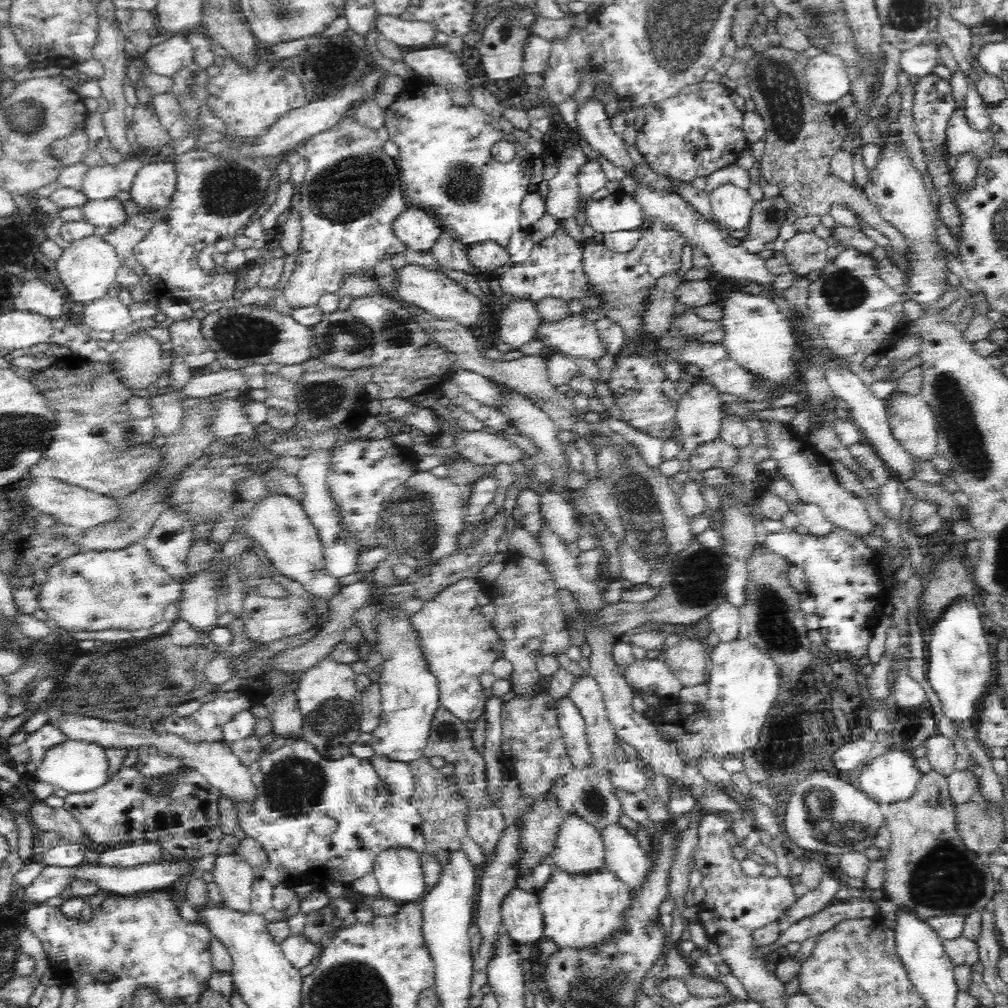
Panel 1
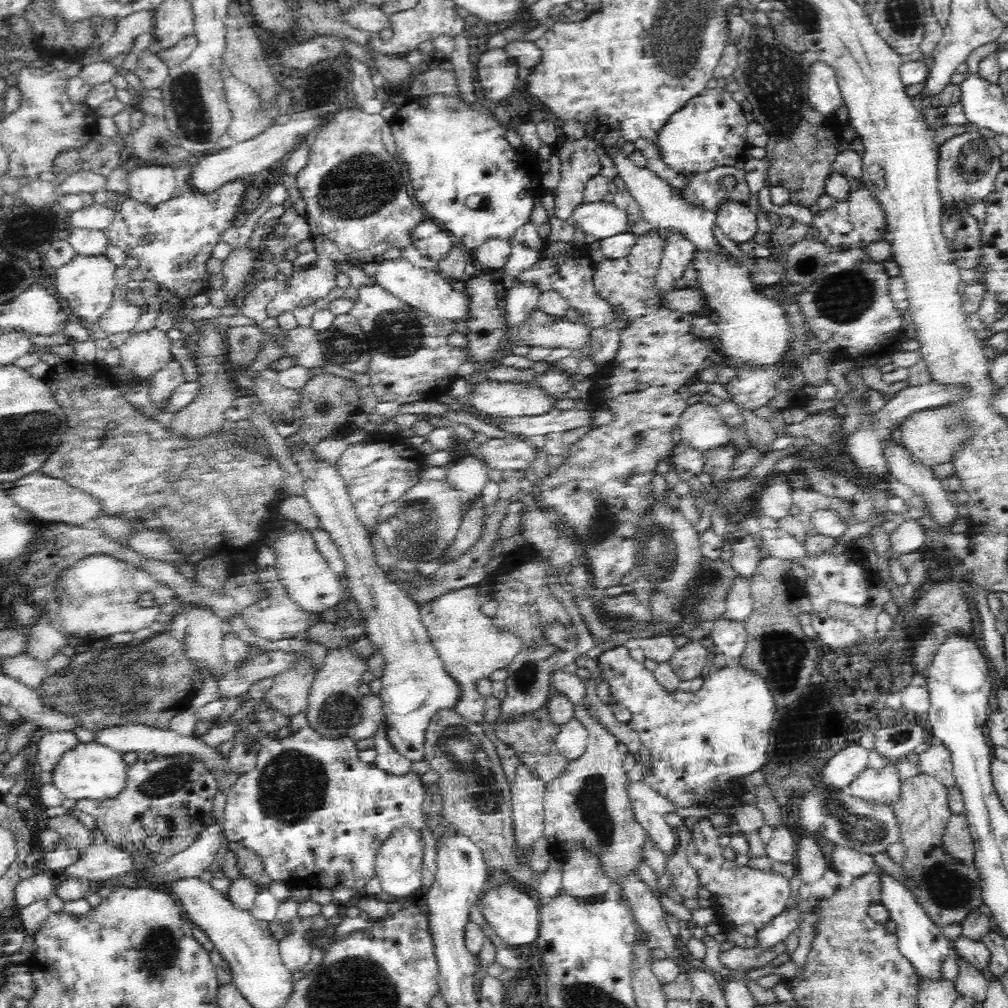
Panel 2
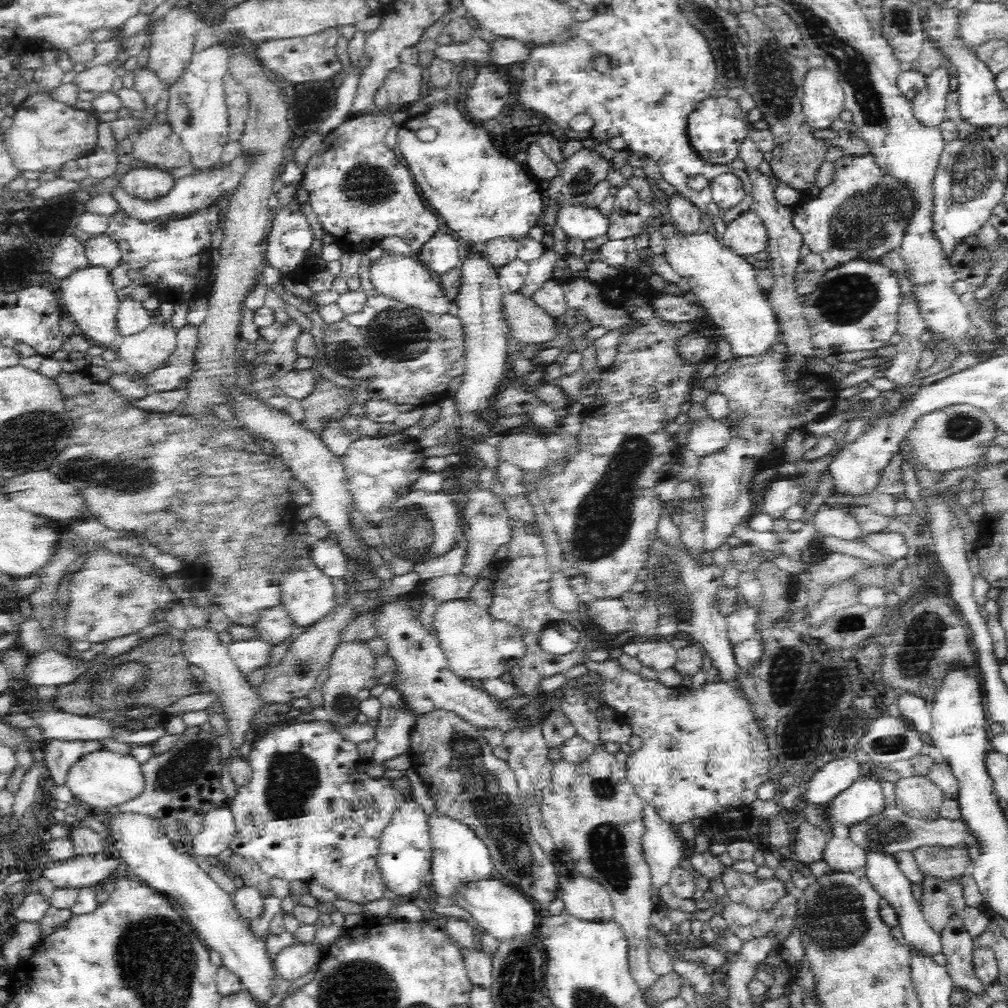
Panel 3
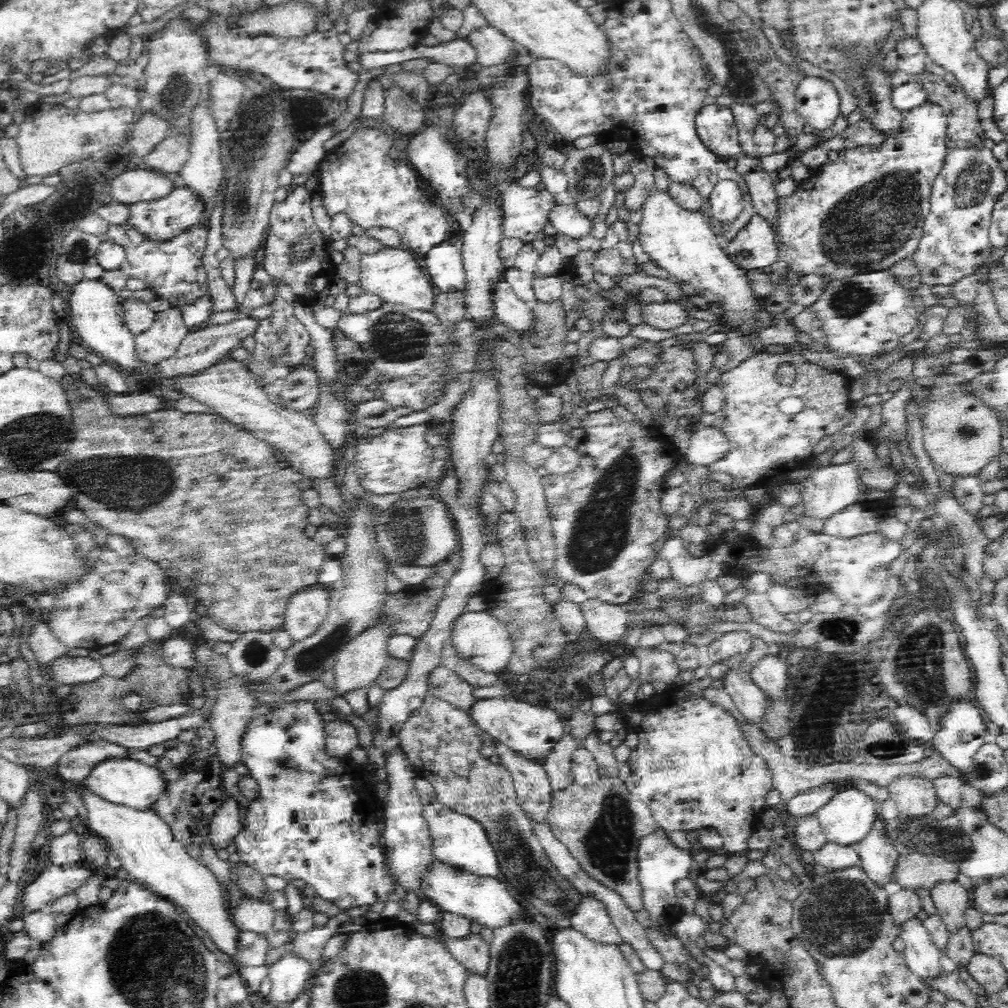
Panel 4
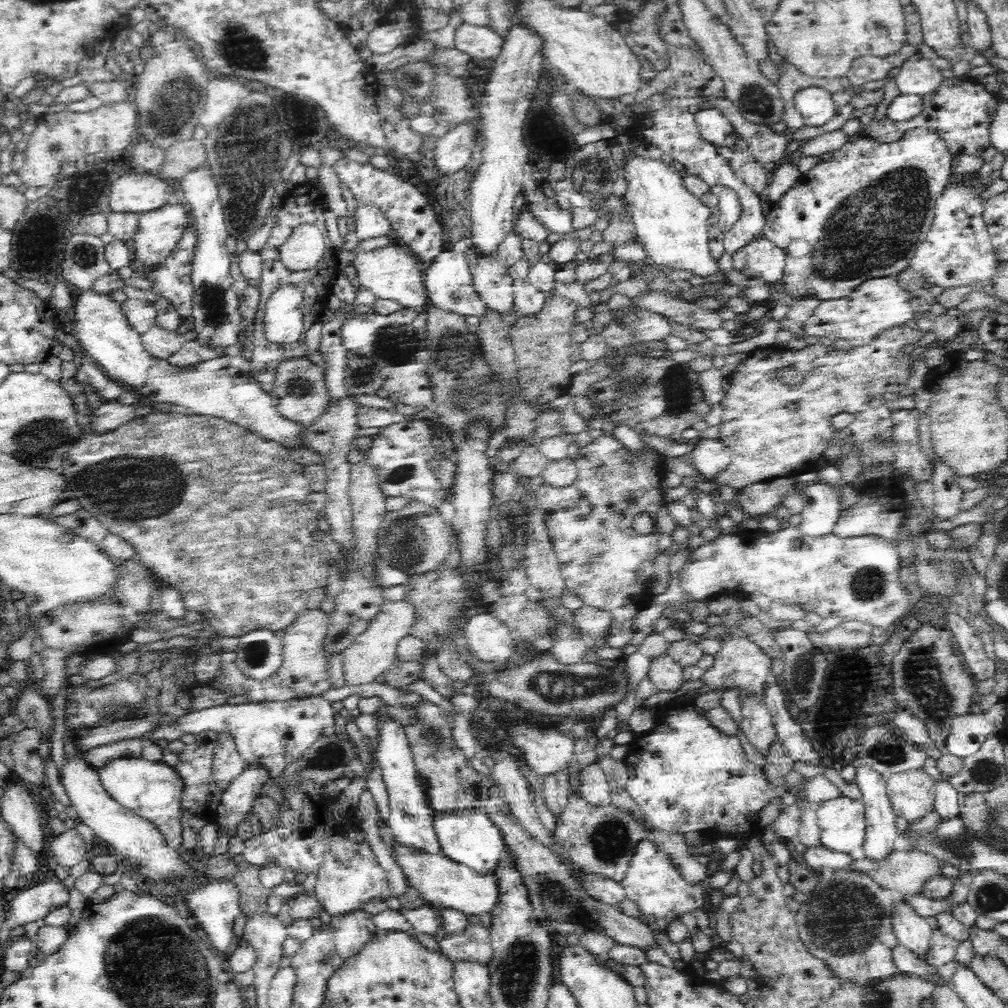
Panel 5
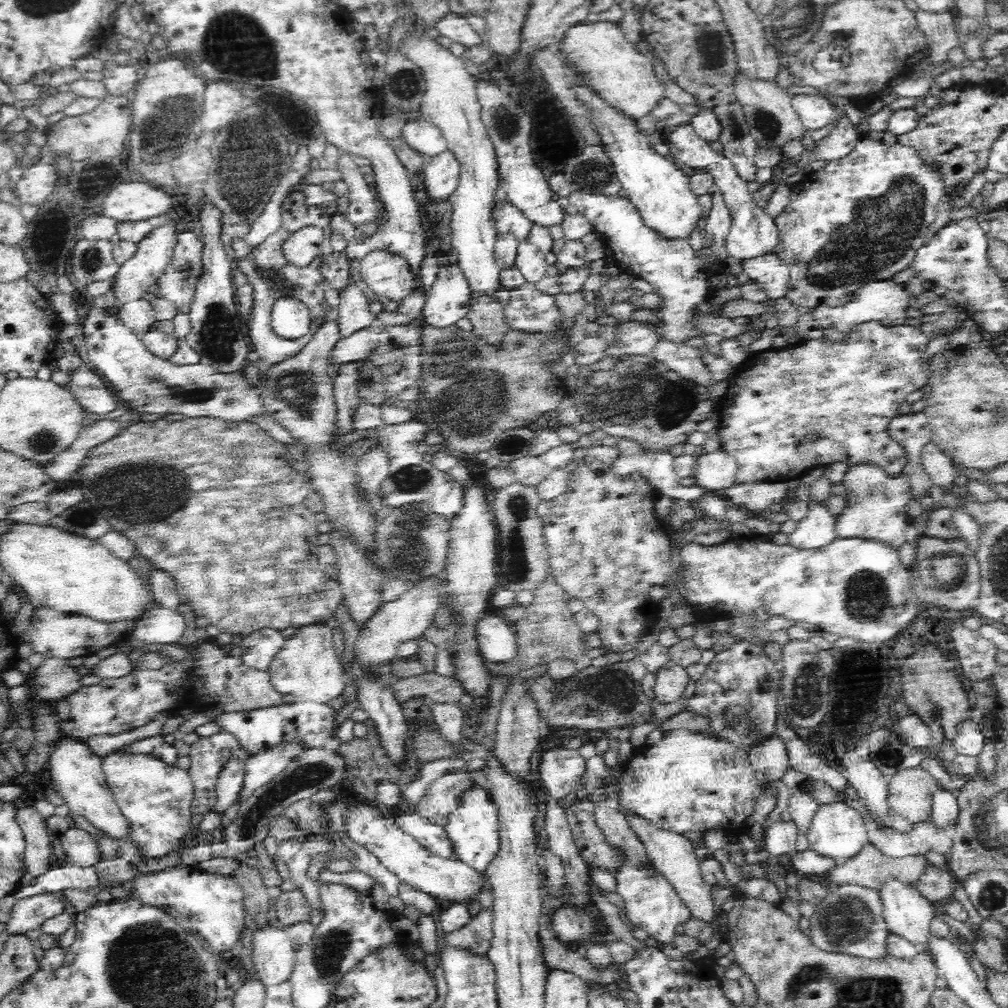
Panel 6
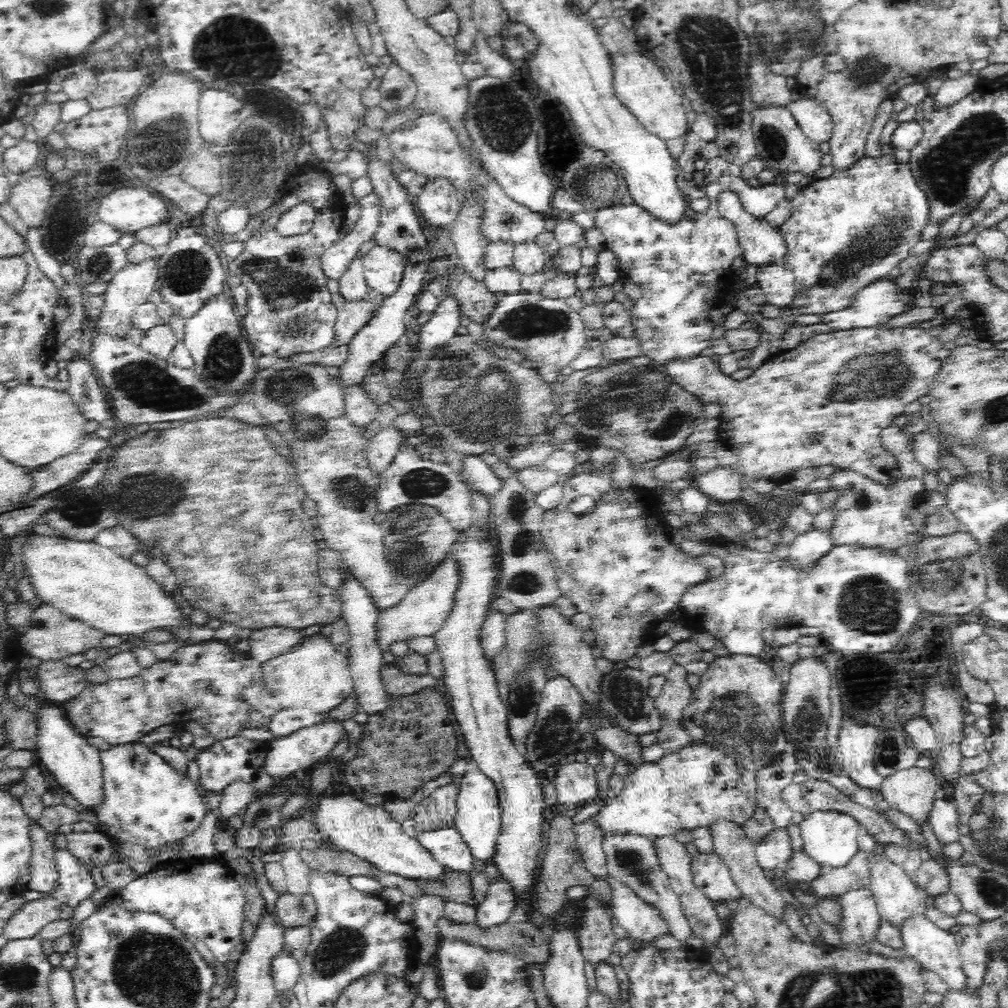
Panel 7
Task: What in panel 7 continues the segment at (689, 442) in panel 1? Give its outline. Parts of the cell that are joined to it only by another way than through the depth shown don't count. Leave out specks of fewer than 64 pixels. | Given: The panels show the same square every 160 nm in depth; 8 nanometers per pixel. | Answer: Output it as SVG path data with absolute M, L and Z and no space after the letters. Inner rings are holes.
M719 464L704 475L692 476L693 483L713 502L730 506L740 498L741 477L736 469Z

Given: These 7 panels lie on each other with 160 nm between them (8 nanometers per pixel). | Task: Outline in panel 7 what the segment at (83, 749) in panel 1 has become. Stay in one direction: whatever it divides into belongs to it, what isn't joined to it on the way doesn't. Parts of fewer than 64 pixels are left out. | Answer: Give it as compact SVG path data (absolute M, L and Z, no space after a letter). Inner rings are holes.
M142 742L120 744L99 751L99 756L104 798L93 813L98 818L100 828L104 828L102 834L111 842L120 840L130 844L142 844L152 855L156 855L167 844L180 842L200 828L207 811L195 784L188 776L178 773L162 756L152 750L152 747Z

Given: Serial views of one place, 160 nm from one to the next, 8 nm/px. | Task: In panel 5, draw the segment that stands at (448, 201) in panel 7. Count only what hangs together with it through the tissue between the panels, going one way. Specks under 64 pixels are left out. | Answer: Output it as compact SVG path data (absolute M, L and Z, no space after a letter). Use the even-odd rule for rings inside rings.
M462 124L456 130L441 133L441 137L435 143L432 160L434 160L436 172L442 178L452 176L468 166L475 145L474 129L475 126L471 124Z

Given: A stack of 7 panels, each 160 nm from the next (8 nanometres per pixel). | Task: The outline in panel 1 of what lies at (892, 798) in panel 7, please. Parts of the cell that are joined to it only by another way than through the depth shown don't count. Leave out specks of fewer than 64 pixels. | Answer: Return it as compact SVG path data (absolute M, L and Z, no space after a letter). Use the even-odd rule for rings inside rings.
M930 770L927 774L922 773L922 776L920 776L920 780L918 780L918 784L916 786L916 792L913 793L913 796L910 797L909 800L896 802L885 807L885 817L887 820L887 824L885 826L888 827L888 830L892 834L891 847L884 851L883 856L883 861L886 865L886 876L884 878L885 898L887 898L887 900L891 900L897 907L906 906L906 908L914 910L916 912L916 916L918 916L918 918L922 918L923 920L945 915L962 916L965 918L966 916L969 916L977 911L982 911L986 908L986 906L991 905L994 896L997 894L997 873L992 869L990 863L987 861L987 858L976 853L972 854L972 852L968 851L968 849L964 847L964 843L962 843L962 841L960 841L960 837L958 837L955 820L956 808L956 805L954 805L954 803L952 803L952 799L950 799L950 790L947 778L934 770Z

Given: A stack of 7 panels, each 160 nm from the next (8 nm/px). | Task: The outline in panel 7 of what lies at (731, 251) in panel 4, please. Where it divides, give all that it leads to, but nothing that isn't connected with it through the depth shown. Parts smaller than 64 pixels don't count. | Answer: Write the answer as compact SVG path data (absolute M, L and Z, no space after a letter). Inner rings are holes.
M782 263L757 268L756 285L762 290L765 304L788 309L796 297L795 275Z

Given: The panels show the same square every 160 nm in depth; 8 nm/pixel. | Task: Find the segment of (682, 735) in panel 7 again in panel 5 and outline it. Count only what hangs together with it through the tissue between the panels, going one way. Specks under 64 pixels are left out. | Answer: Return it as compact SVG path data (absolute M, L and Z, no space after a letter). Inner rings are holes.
M667 654L651 661L647 674L660 692L674 692L684 684L683 667Z

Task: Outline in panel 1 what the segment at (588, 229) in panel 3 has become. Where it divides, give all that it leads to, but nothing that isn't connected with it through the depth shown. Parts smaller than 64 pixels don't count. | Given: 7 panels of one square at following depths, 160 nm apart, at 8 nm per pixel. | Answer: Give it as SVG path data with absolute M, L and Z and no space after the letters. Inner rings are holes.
M622 190L600 200L592 199L586 207L586 218L590 228L598 234L631 231L644 225L642 209Z

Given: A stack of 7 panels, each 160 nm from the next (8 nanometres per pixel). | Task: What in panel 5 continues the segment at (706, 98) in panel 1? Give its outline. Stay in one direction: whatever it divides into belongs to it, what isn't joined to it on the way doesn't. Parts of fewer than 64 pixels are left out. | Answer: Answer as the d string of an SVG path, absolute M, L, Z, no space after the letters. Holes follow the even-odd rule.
M700 109L695 114L695 123L704 140L721 146L730 147L736 138L734 125L716 109Z

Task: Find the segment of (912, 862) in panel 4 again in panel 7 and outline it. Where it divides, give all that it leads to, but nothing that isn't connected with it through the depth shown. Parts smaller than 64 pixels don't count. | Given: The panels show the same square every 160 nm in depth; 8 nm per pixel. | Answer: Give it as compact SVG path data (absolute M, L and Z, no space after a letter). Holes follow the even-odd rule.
M860 850L844 866L821 873L809 882L809 892L817 899L834 899L853 889L864 889L870 880L867 854Z

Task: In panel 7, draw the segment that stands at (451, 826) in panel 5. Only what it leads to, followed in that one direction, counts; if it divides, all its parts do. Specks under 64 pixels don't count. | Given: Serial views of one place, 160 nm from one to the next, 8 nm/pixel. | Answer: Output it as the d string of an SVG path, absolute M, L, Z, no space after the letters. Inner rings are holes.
M477 766L462 777L457 795L457 808L455 828L462 834L468 847L472 849L474 859L488 863L495 853L497 840L502 833L503 809L496 784Z

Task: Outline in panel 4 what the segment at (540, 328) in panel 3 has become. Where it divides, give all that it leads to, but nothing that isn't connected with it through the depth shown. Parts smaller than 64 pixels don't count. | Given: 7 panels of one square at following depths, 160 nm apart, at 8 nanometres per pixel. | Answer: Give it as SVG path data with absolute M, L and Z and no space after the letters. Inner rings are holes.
M500 278L492 290L492 305L495 318L509 329L521 333L534 326L533 308L518 298L505 278Z

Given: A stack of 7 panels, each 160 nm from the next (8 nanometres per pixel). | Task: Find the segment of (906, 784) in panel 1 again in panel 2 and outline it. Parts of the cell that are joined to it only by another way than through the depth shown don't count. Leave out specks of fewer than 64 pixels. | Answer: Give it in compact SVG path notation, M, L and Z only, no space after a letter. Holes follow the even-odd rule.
M888 764L882 770L869 767L846 789L851 799L878 805L891 805L900 798L902 780L895 764Z

